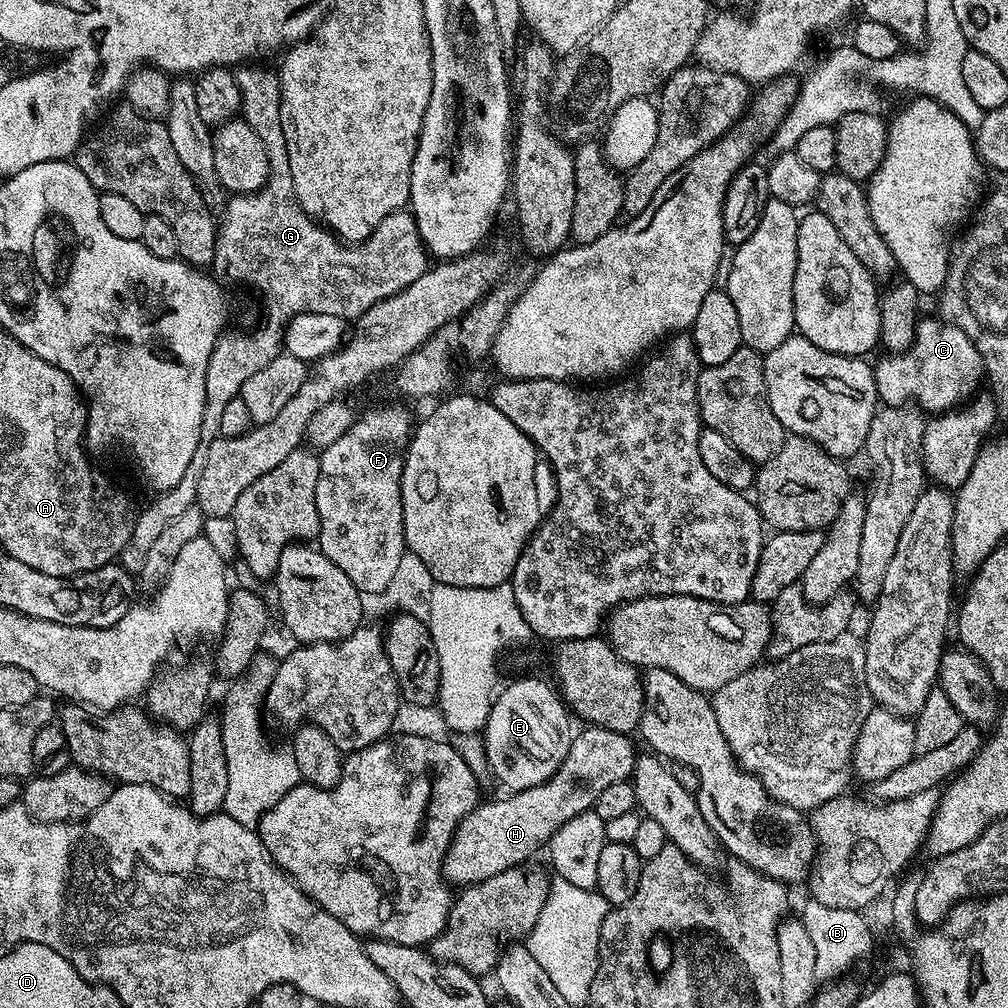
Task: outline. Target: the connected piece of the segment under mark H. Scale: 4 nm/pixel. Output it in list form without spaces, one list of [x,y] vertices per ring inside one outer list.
[[[584,726],[572,737],[572,745],[558,770],[546,782],[538,786],[530,786],[521,792],[504,794],[501,800],[488,800],[476,805],[475,810],[466,814],[462,822],[456,827],[454,838],[444,855],[443,879],[449,885],[467,886],[477,884],[486,878],[494,878],[494,874],[502,874],[507,868],[521,867],[536,851],[543,849],[548,839],[554,835],[559,828],[565,827],[570,818],[578,818],[583,812],[593,811],[596,807],[598,794],[614,786],[614,782],[628,780],[636,765],[638,749],[632,745],[633,737],[623,732],[615,732],[609,728],[597,728],[595,726]]]

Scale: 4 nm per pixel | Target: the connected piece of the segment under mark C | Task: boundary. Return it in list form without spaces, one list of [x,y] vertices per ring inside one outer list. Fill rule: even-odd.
[[[921,318],[916,323],[914,342],[906,351],[884,354],[881,355],[880,361],[875,361],[876,395],[881,405],[896,408],[913,404],[919,406],[925,413],[943,414],[963,405],[977,391],[975,388],[979,386],[980,380],[982,384],[982,361],[975,342],[949,320],[935,319]]]

